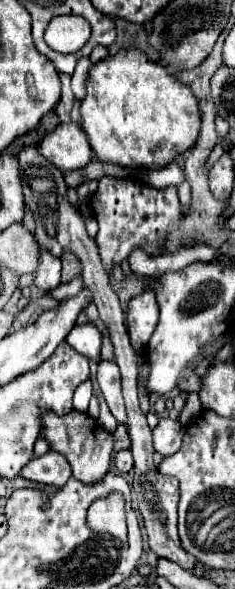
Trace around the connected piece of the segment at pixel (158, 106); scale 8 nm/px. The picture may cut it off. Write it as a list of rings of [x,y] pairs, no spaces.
[[[120,49],[116,55],[112,57],[106,57],[104,61],[96,63],[92,69],[90,69],[90,77],[88,77],[88,83],[86,83],[86,99],[82,101],[82,107],[80,107],[80,113],[82,113],[82,127],[88,135],[88,141],[90,141],[90,147],[94,151],[94,157],[104,161],[104,163],[114,163],[114,165],[120,165],[120,167],[130,167],[130,169],[136,169],[136,167],[144,167],[144,169],[164,169],[168,163],[180,159],[190,147],[194,147],[196,139],[198,139],[198,133],[200,133],[200,107],[198,107],[198,99],[194,97],[194,93],[182,85],[172,73],[168,73],[168,69],[156,61],[150,61],[148,55],[140,49]]]

